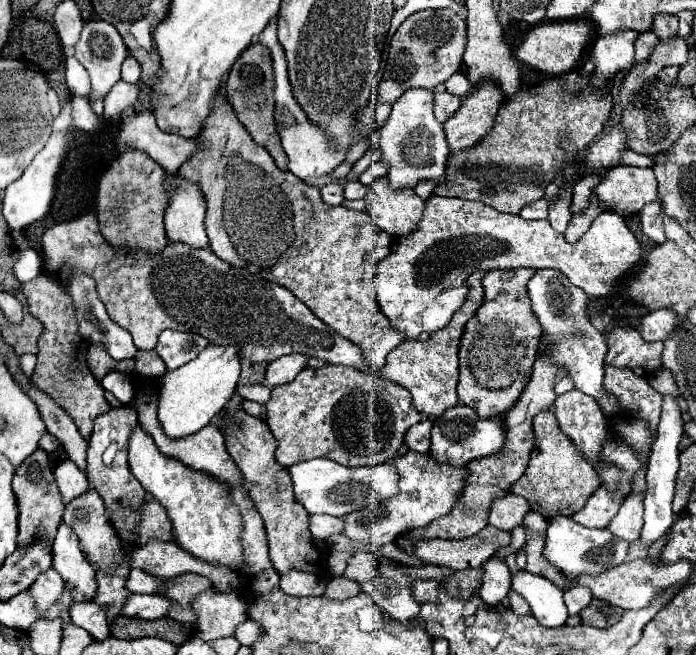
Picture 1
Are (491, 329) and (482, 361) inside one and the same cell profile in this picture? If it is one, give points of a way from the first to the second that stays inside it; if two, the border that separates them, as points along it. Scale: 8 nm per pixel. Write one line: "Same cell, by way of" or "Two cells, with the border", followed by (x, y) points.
Same cell, by way of (490, 347)

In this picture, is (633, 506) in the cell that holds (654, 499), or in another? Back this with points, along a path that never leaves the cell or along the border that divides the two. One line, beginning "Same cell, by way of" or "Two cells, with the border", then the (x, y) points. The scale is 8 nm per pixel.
Two cells, with the border (638, 540), (640, 538), (640, 533), (644, 524), (644, 501), (645, 494), (647, 493), (647, 467)

